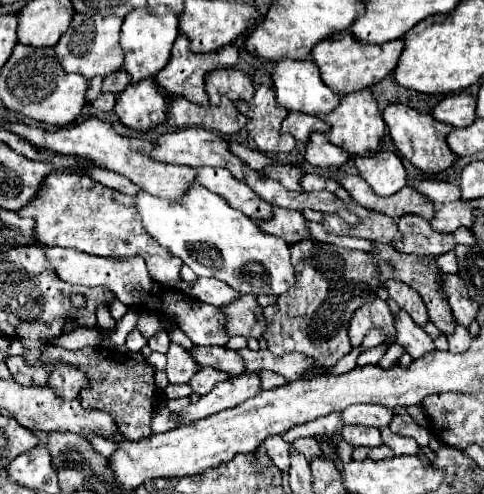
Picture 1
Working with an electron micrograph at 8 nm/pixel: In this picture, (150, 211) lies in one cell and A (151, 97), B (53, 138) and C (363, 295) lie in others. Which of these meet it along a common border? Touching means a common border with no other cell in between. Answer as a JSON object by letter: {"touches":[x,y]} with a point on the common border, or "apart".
{"A":"apart","B":{"touches":[166,197]},"C":{"touches":[293,271]}}

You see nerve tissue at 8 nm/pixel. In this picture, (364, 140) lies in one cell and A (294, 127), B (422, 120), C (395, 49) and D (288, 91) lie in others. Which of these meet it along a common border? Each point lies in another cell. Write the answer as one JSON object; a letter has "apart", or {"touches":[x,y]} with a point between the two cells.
{"A":{"touches":[325,122]},"B":{"touches":[384,121]},"C":{"touches":[354,90]},"D":{"touches":[332,109]}}

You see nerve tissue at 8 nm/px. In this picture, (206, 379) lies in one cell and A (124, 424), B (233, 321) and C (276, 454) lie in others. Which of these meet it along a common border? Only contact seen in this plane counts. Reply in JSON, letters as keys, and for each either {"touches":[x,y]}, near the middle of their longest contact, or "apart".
{"A":"apart","B":"apart","C":"apart"}

